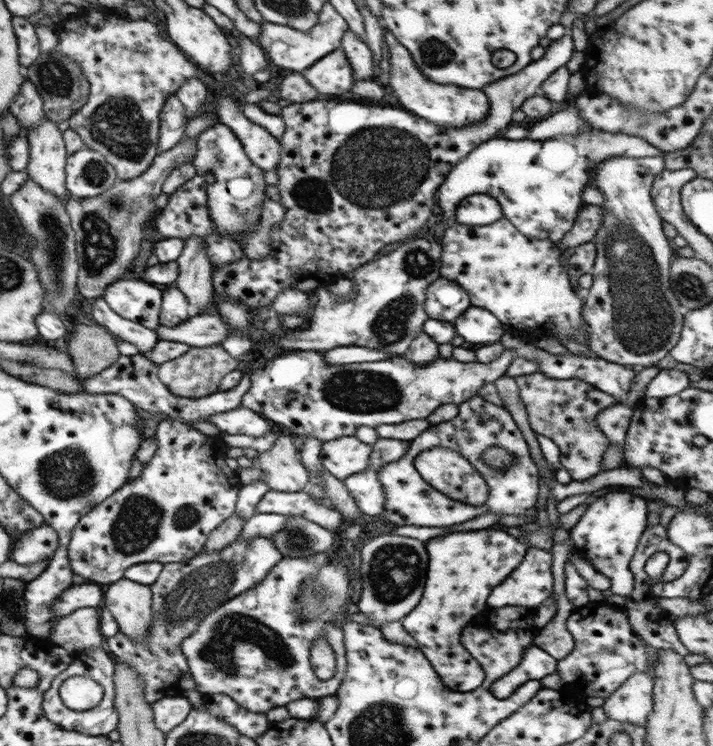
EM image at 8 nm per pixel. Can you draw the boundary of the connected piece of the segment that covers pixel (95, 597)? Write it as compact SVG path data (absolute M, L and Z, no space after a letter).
M84 582L79 585L72 584L60 596L59 600L51 606L51 610L54 610L56 615L62 617L72 614L77 608L86 608L86 606L96 608L104 602L103 592L104 587L98 583Z

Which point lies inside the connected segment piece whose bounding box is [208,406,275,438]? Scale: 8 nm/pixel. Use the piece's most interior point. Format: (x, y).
(241, 420)

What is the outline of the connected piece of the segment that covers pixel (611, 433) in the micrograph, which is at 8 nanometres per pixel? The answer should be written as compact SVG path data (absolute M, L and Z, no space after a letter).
M622 402L616 404L616 406L604 408L598 414L596 422L598 428L608 437L612 444L624 445L632 416L632 408Z

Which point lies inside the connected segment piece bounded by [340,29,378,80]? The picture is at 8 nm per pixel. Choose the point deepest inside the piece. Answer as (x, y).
(359, 55)

